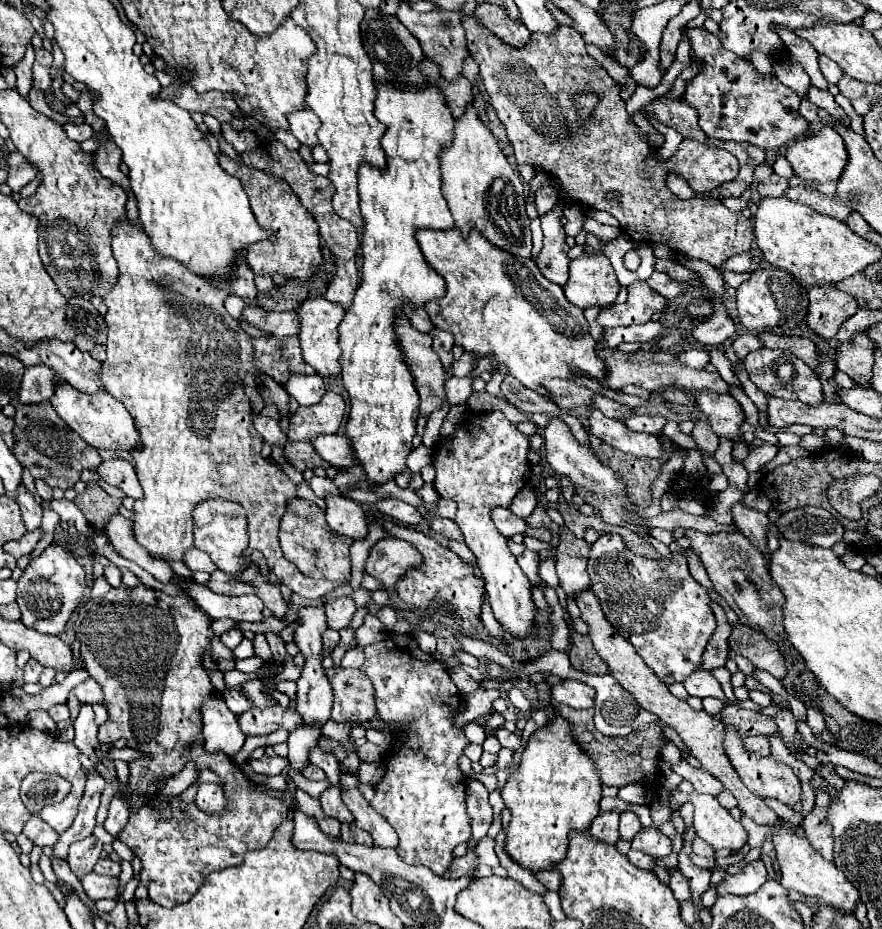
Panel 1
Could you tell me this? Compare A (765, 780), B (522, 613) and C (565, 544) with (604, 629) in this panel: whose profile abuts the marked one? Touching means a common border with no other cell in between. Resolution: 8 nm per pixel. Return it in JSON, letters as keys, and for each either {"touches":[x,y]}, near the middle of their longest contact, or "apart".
{"A":{"touches":[735,769]},"B":"apart","C":{"touches":[581,590]}}

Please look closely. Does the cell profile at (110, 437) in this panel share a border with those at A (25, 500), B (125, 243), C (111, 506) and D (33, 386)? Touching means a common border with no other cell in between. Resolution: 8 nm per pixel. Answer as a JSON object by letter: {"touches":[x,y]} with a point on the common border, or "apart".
{"A":"apart","B":{"touches":[129,414]},"C":"apart","D":{"touches":[53,389]}}

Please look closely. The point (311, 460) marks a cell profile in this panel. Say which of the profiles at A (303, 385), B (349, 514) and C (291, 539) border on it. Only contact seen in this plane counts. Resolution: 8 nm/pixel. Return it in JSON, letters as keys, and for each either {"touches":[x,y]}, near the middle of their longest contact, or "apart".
{"A":"apart","B":"apart","C":"apart"}

